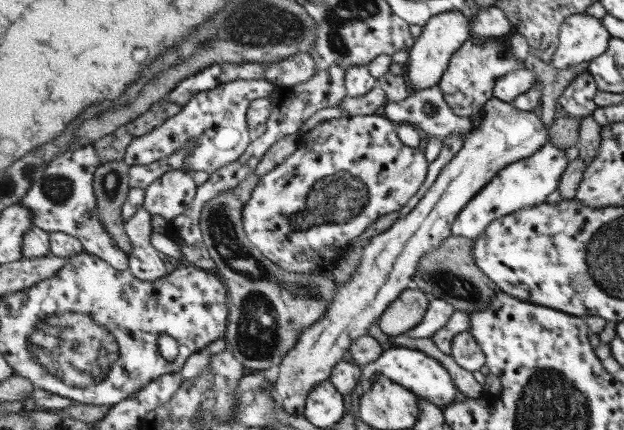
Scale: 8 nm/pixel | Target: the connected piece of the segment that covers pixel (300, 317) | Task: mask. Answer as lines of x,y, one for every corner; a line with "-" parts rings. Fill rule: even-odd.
226,190
217,194
203,207
201,228
205,244
217,264
217,273
226,281
230,290
230,322
226,330
225,340
232,353
244,363
247,371
274,372
284,357
294,349
301,334
314,325
316,321
326,317
326,309
336,295
338,284
326,278
322,271
298,274
290,272
272,262
262,251
250,241
244,230
245,203
234,190

